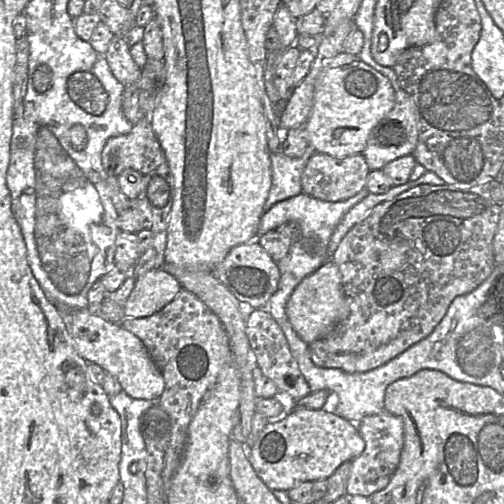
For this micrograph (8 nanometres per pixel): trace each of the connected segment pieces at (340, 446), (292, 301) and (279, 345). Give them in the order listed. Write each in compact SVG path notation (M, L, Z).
M294 409L277 421L270 421L251 445L246 445L249 460L270 490L289 491L306 481L327 480L343 463L351 462L365 449L357 424L321 409Z
M332 259L325 261L317 270L304 277L292 291L287 303L288 320L299 336L307 344L327 336L350 313L350 308L342 285L342 276Z
M254 309L246 322L250 346L262 372L277 386L280 398L300 399L310 393L309 385L293 357L280 326L266 309Z

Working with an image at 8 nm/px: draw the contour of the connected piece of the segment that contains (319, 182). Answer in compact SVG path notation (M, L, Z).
M316 152L308 159L303 169L301 175L302 193L323 201L337 202L347 200L366 188L369 172L370 169L362 154L336 158Z

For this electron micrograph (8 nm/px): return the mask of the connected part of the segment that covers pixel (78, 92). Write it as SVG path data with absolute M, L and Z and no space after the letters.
M79 71L67 79L69 98L86 112L101 115L109 102L109 96L101 82L91 71Z

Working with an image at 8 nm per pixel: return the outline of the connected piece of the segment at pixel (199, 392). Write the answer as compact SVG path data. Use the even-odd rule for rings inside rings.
M185 288L155 314L143 318L125 318L120 325L144 343L165 380L165 389L158 403L171 419L170 441L162 471L167 489L183 461L193 417L202 400L217 383L223 367L232 360L229 339L218 316L197 295Z

